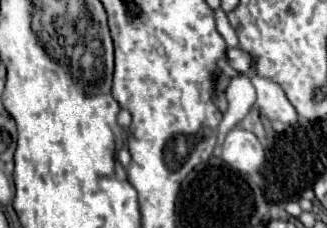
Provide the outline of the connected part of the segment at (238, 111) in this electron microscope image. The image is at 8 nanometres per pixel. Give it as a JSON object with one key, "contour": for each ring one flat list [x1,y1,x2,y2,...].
{"contour":[[247,76,231,78,231,84,227,88,227,102,229,102,229,108,223,114,223,120,219,124,219,136,217,136,219,146,223,144,227,132,233,130,255,104,255,88,251,86]]}

